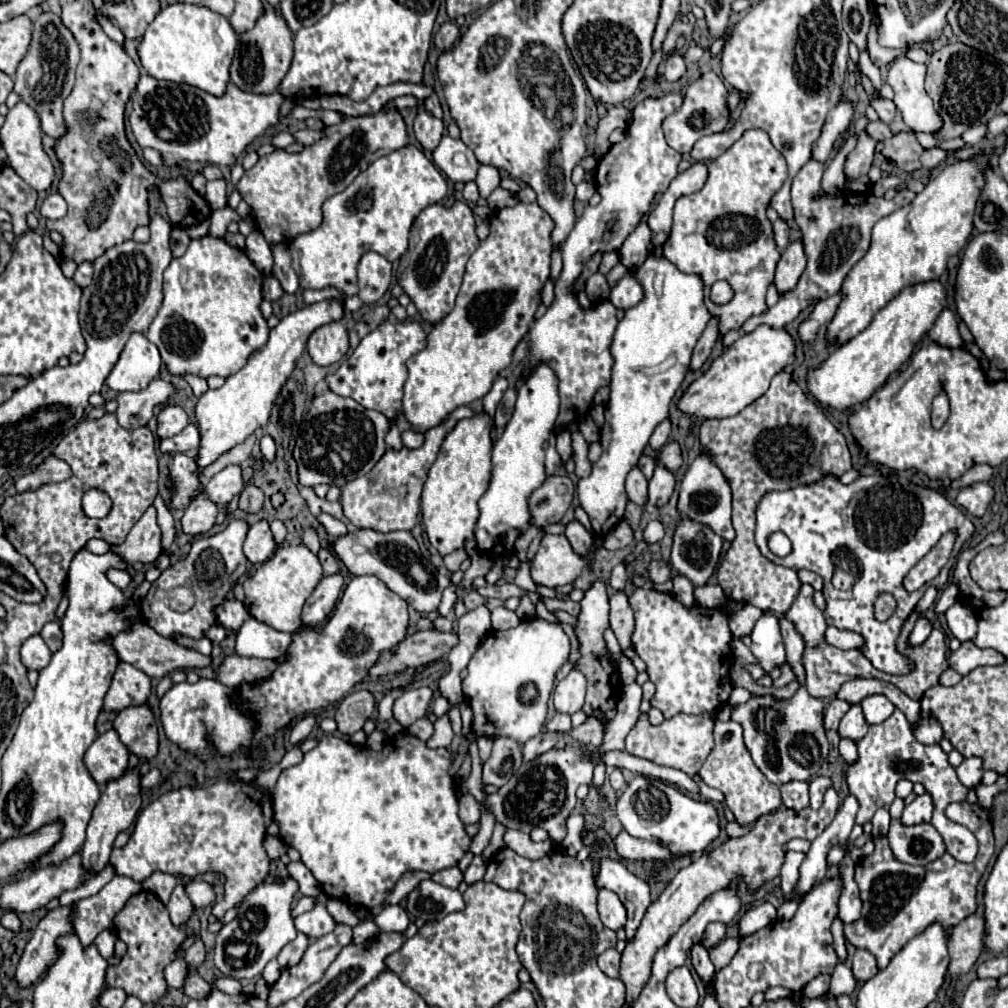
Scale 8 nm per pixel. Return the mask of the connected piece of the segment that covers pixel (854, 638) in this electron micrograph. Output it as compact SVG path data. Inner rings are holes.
M828 626L826 628L826 642L832 644L832 646L836 646L836 648L848 650L848 648L860 646L862 638L858 634L854 634L854 632L846 632L846 630L838 630L834 626Z

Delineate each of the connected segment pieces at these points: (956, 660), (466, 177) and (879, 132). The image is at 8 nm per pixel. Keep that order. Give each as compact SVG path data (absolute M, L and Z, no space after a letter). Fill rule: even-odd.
M964 642L960 650L952 652L948 658L950 668L966 676L978 666L998 666L1004 662L1004 656L1000 652L994 652L992 648L978 648L974 642Z
M442 136L438 148L432 154L434 164L452 180L452 182L470 182L476 178L480 162L474 152L452 136Z
M882 120L868 122L866 130L868 130L868 134L870 134L874 140L880 140L880 142L882 142L882 140L892 138L892 130L890 130L890 126L888 126L888 124L884 124Z

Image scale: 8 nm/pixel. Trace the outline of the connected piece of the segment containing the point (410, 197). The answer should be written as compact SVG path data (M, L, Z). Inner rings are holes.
M408 144L378 158L344 192L324 202L324 222L318 230L300 234L290 244L292 268L300 278L300 286L304 290L334 286L346 296L358 294L356 268L362 254L374 250L390 262L398 260L408 250L408 232L414 218L428 204L440 202L446 192L446 180L416 146ZM364 200L370 202L370 208L364 208Z

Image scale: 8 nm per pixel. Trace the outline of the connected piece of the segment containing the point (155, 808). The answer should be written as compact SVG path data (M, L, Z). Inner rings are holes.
M220 780L208 788L180 788L160 796L138 814L134 834L124 848L112 850L110 864L116 874L130 876L136 882L144 882L156 870L188 878L206 872L224 874L226 894L214 906L214 916L220 920L226 910L238 906L266 878L270 858L264 850L264 836L272 818L270 794L250 782Z

